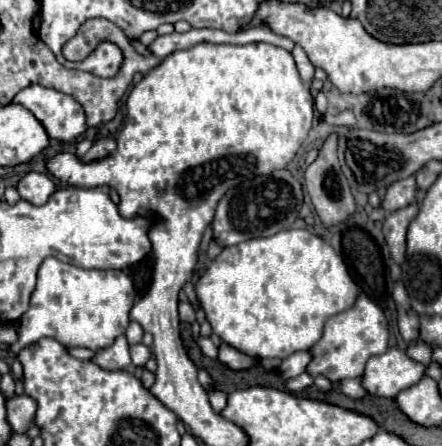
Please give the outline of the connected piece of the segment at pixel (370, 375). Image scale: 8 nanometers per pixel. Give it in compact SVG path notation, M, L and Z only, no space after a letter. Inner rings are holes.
M391 347L383 355L375 355L367 361L361 385L371 395L395 397L403 389L413 387L413 383L419 383L423 375L423 363L413 361L405 351Z

